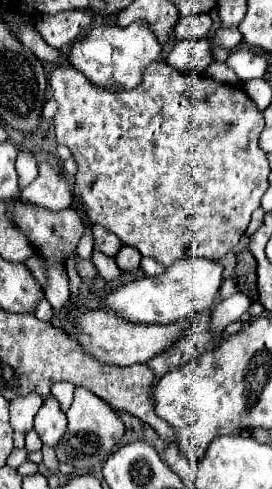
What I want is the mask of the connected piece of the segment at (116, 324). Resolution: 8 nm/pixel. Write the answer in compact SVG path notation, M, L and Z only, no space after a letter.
M94 310L86 312L80 320L74 322L76 330L72 336L82 344L82 348L98 358L104 364L116 364L116 366L130 366L130 364L142 364L154 358L156 354L168 350L178 338L182 338L192 326L196 318L186 318L176 324L130 324L128 320L118 320L114 312L104 310Z

